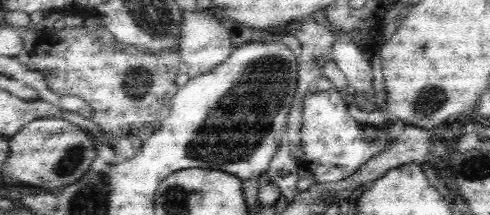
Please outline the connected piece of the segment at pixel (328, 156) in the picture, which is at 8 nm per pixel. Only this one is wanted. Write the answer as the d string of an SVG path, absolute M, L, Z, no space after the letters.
M333 89L328 92L306 92L302 99L299 142L301 143L301 165L314 174L320 184L336 184L354 174L370 160L386 142L380 129L380 139L372 144L364 138L361 123L349 113L348 108Z

